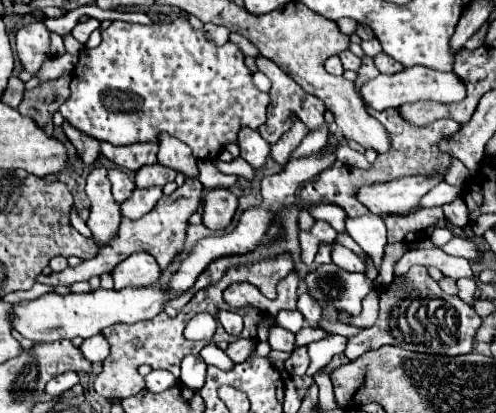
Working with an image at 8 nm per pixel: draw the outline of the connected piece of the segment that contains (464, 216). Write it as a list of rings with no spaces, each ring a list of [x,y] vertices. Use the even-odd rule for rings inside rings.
[[[457,197],[453,203],[443,207],[443,213],[447,217],[447,221],[459,229],[465,229],[469,223],[469,209],[465,205],[465,201],[461,197]]]

